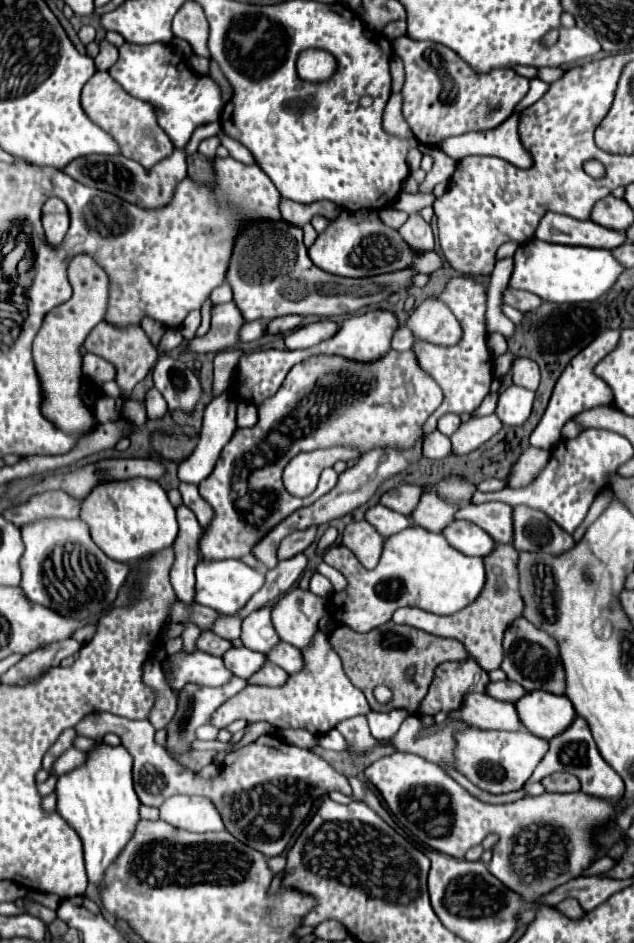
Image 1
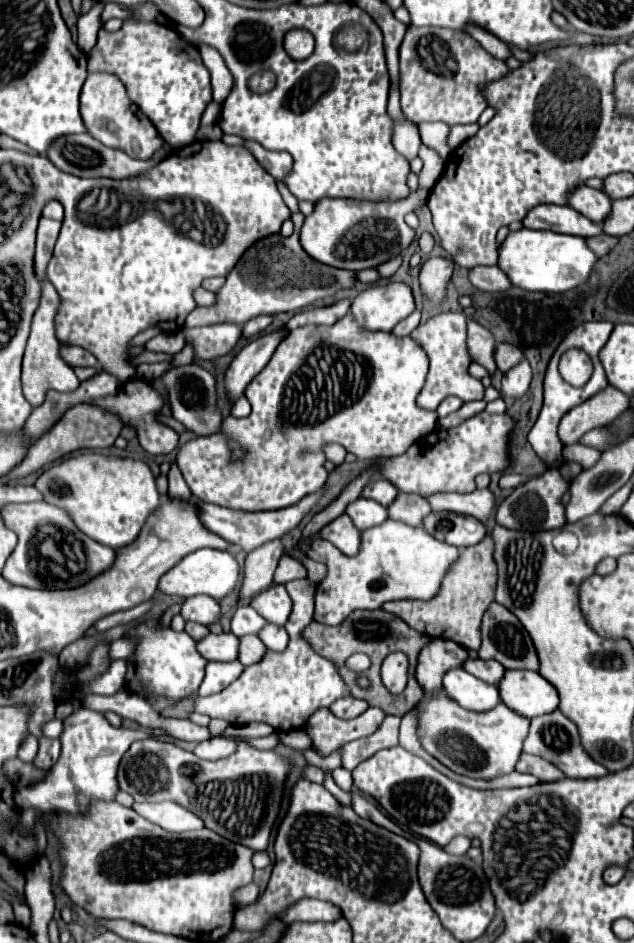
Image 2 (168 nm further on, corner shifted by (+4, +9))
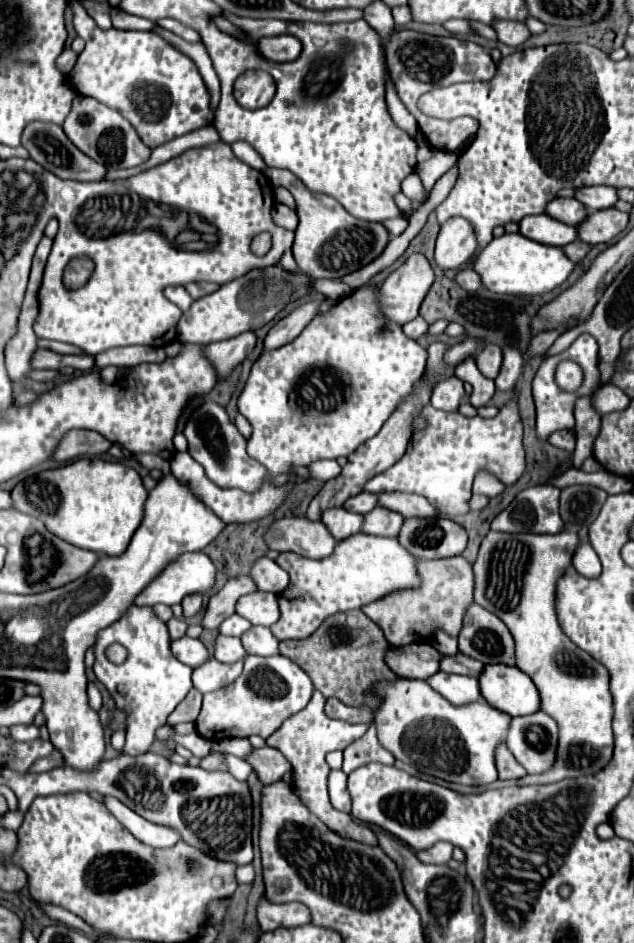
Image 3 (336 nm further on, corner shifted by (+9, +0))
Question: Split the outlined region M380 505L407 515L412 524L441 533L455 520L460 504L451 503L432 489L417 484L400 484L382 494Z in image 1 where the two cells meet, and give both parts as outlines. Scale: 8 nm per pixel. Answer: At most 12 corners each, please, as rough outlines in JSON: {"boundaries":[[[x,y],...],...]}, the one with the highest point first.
{"boundaries":[[[400,484],[380,497],[384,505],[410,517],[424,486]],[[425,489],[412,524],[441,533],[460,504]]]}

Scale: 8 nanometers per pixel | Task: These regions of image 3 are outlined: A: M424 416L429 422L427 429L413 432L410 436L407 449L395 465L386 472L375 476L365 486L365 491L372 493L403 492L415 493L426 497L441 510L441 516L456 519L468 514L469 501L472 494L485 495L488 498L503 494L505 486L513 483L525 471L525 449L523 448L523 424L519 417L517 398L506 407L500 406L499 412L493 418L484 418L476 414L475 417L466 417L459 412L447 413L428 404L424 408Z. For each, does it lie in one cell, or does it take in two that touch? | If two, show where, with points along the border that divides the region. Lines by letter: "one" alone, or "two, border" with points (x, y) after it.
A: two, border (504, 486), (489, 472), (481, 471), (472, 481), (473, 493)

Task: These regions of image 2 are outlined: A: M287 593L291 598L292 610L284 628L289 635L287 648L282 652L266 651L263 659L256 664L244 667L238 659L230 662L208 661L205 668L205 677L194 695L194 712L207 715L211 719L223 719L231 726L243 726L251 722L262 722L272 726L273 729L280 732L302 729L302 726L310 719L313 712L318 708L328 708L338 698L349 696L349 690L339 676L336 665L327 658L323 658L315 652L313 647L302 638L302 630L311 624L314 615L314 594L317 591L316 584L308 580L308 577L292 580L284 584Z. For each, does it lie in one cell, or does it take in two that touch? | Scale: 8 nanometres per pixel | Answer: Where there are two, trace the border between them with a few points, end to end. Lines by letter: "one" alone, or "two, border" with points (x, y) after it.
A: two, border (244, 667), (235, 679), (219, 691), (206, 696), (196, 695)

